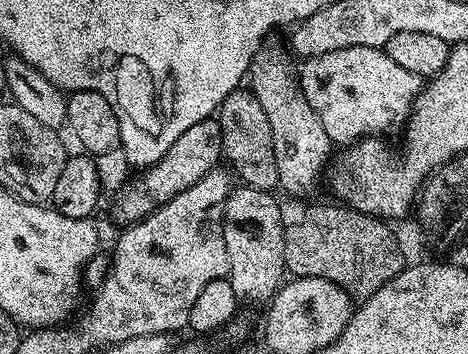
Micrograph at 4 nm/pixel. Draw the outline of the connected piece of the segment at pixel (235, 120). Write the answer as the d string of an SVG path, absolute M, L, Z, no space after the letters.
M250 89L229 92L217 111L223 137L223 158L231 161L230 169L240 174L242 185L258 190L274 191L279 186L277 156L273 156L273 132L269 132L269 119L257 104L257 96Z

